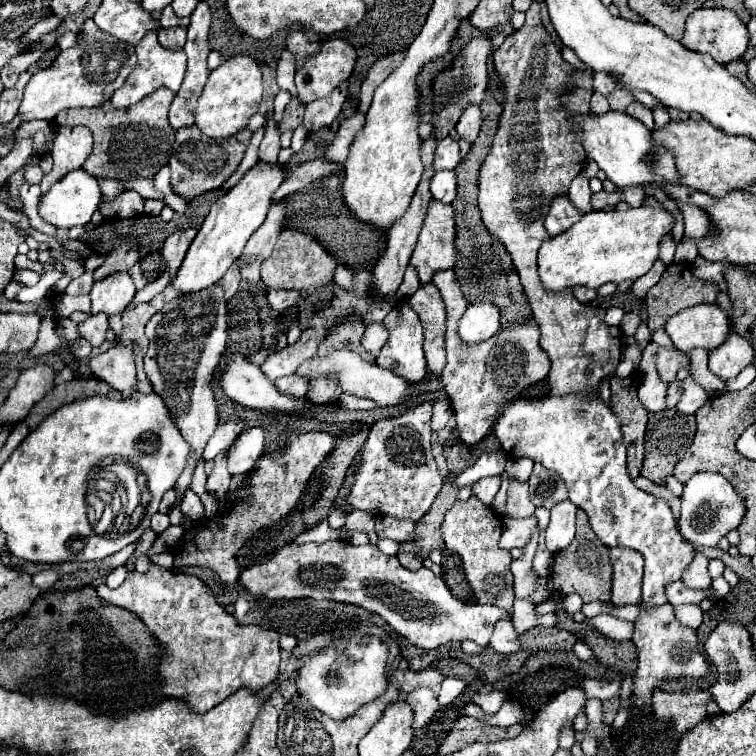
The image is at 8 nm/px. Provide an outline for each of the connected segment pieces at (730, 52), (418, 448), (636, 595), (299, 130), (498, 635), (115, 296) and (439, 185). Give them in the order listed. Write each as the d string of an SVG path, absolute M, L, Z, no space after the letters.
M698 8L686 20L686 32L684 32L682 44L688 50L710 54L718 64L728 64L732 60L742 58L742 54L746 52L748 30L742 24L742 20L728 8Z
M424 402L402 416L378 420L370 428L368 440L360 452L362 462L356 474L356 482L348 496L352 508L406 518L412 522L418 522L430 510L436 494L444 484L430 452L430 418L432 402Z
M610 548L612 558L612 602L616 606L642 602L642 574L644 558L636 550Z
M302 123L294 129L291 141L291 148L294 152L298 152L302 148L307 136L308 133Z
M502 618L500 622L496 622L496 628L494 628L492 638L490 638L490 646L498 654L512 654L512 652L520 650L518 634L514 632L510 618Z
M128 272L112 274L92 286L90 300L92 300L92 314L104 312L108 316L120 314L130 300L134 298L136 288Z
M452 170L436 172L430 184L432 196L444 204L452 204L456 198L456 174Z

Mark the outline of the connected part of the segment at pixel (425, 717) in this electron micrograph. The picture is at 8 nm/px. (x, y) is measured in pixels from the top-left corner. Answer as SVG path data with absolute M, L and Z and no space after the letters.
M416 688L414 692L408 694L406 702L414 708L414 722L412 722L414 730L424 728L438 710L438 700L430 688Z

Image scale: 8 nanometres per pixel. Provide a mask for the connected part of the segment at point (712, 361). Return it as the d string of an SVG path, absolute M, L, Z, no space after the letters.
M730 334L728 340L710 352L708 368L722 380L738 376L754 358L754 348L750 342L738 334Z

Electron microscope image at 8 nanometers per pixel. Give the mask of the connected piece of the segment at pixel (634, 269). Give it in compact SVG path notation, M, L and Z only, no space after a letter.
M628 208L610 212L590 212L570 230L546 240L538 252L538 272L546 290L588 286L598 288L606 282L620 284L644 276L660 258L658 244L674 228L674 216L664 208Z

